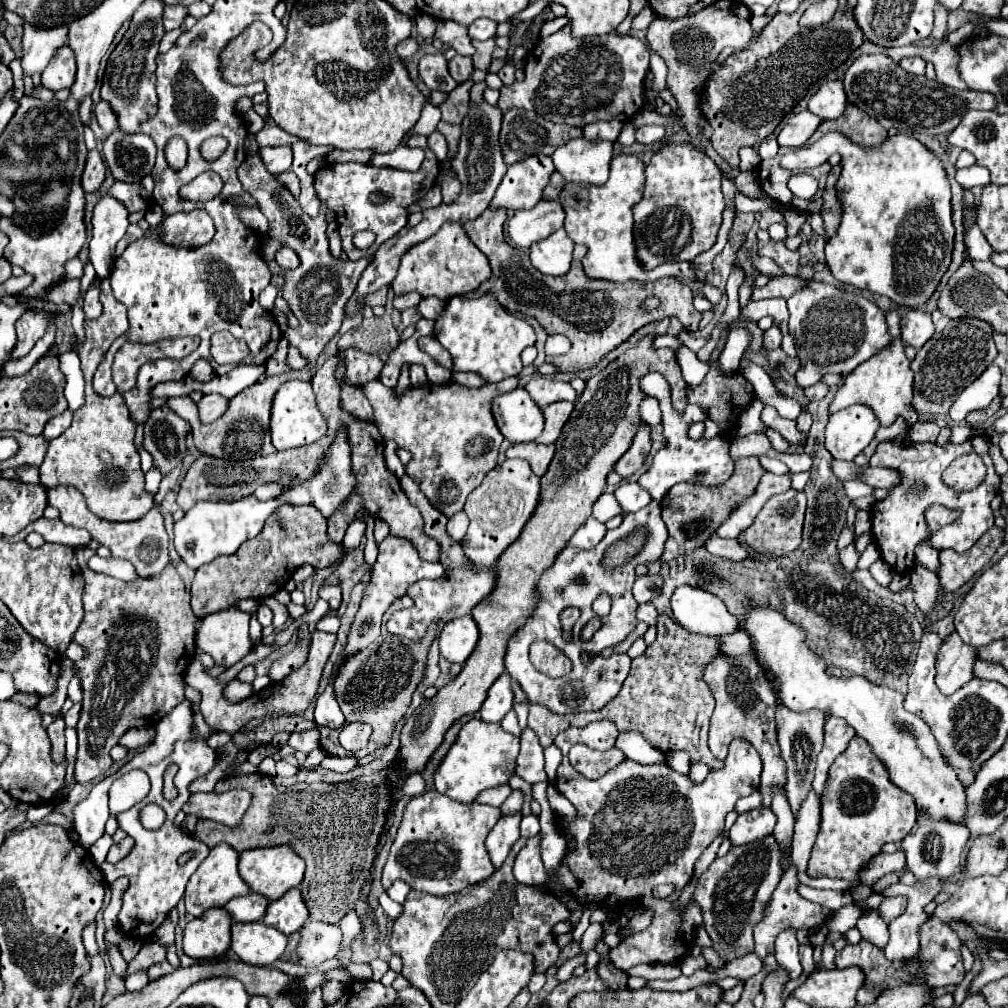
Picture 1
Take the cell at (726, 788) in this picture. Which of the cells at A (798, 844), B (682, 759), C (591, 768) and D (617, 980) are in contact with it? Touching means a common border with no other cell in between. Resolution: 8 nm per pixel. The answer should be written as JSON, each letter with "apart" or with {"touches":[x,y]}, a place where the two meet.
{"A":"apart","B":{"touches":[676,770]},"C":{"touches":[593,750]},"D":{"touches":[616,967]}}

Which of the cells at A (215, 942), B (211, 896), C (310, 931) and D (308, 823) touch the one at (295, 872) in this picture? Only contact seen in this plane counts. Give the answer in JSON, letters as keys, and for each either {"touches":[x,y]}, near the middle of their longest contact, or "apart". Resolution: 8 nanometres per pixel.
{"A":"apart","B":{"touches":[240,875]},"C":"apart","D":{"touches":[290,848]}}

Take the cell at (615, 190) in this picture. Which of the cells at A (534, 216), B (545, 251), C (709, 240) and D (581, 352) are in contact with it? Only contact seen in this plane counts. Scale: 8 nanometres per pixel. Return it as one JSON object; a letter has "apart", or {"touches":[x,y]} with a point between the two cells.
{"A":{"touches":[564,212]},"B":{"touches":[568,235]},"C":{"touches":[633,232]},"D":{"touches":[629,280]}}

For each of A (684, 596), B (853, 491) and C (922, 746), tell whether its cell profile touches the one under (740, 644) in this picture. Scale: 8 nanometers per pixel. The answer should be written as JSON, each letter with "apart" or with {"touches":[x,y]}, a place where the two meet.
{"A":{"touches":[728,634]},"B":"apart","C":{"touches":[749,641]}}

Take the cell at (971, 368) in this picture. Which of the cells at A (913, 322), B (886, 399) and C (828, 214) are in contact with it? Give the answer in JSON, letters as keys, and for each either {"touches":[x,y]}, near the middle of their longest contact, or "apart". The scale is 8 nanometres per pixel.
{"A":{"touches":[925,344]},"B":{"touches":[912,388]},"C":"apart"}

